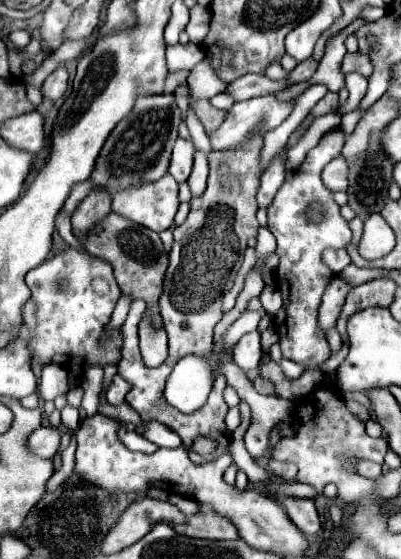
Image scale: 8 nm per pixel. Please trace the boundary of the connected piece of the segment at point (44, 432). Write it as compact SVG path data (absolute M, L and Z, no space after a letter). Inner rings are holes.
M38 428L36 432L30 434L28 446L34 450L36 456L52 458L58 452L60 438L64 432L68 432L68 430L66 428Z

